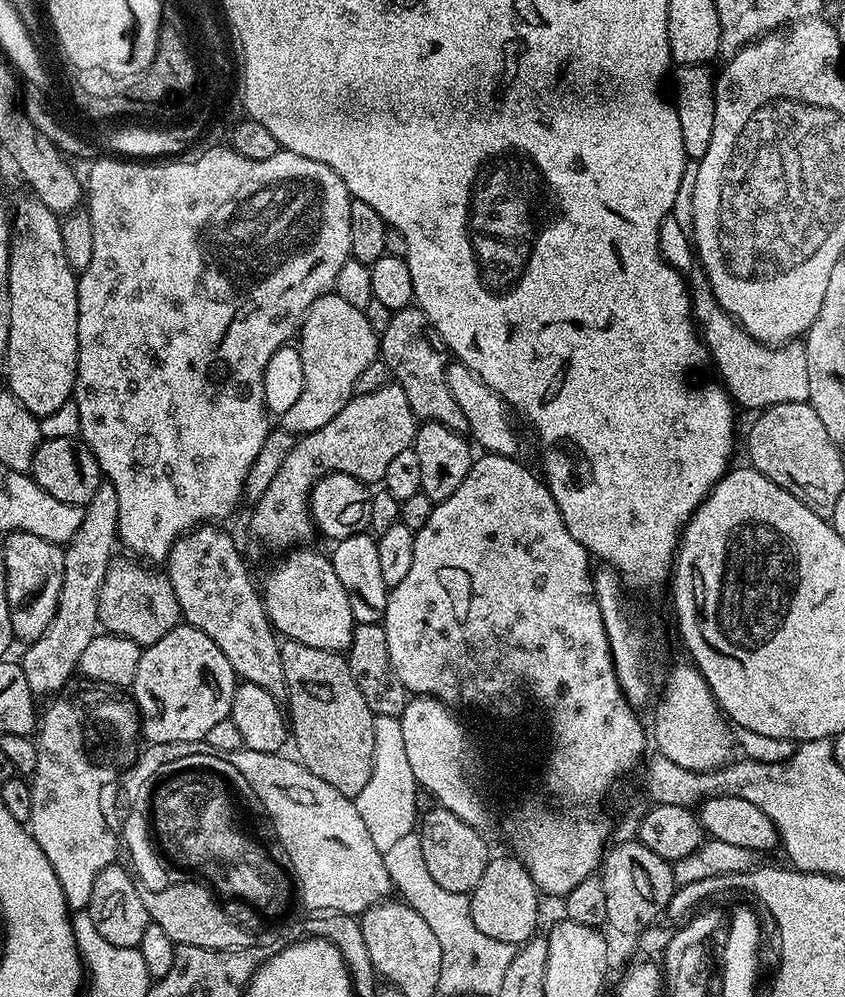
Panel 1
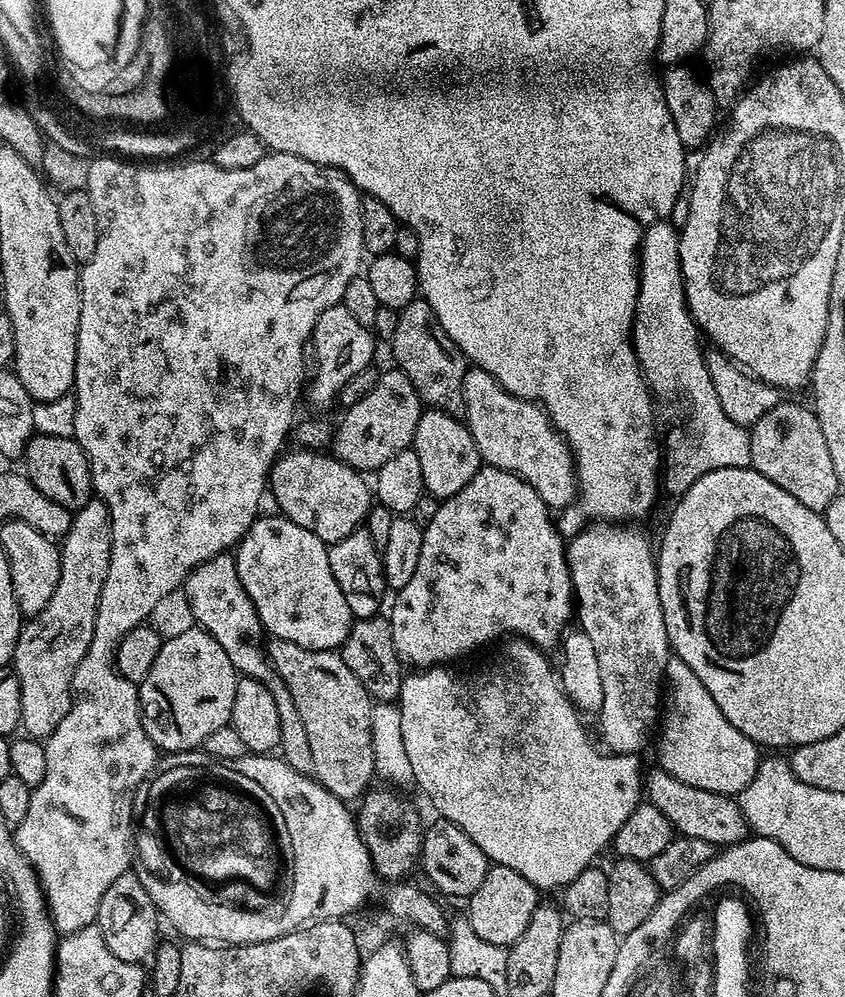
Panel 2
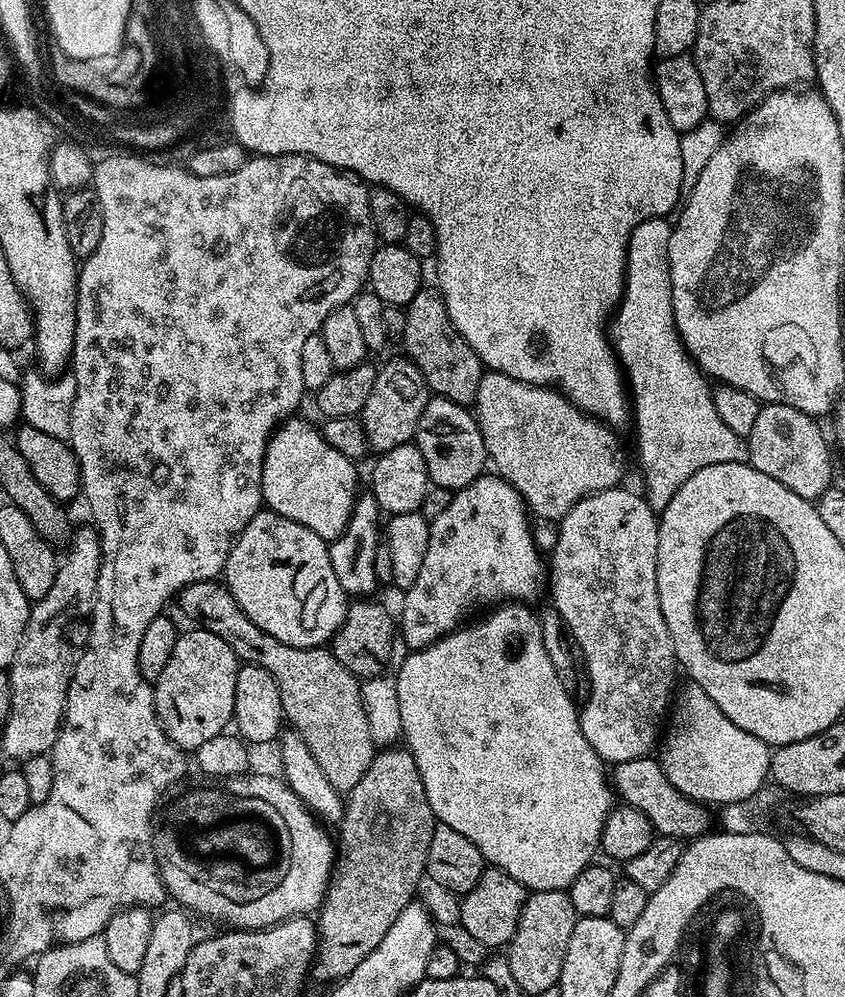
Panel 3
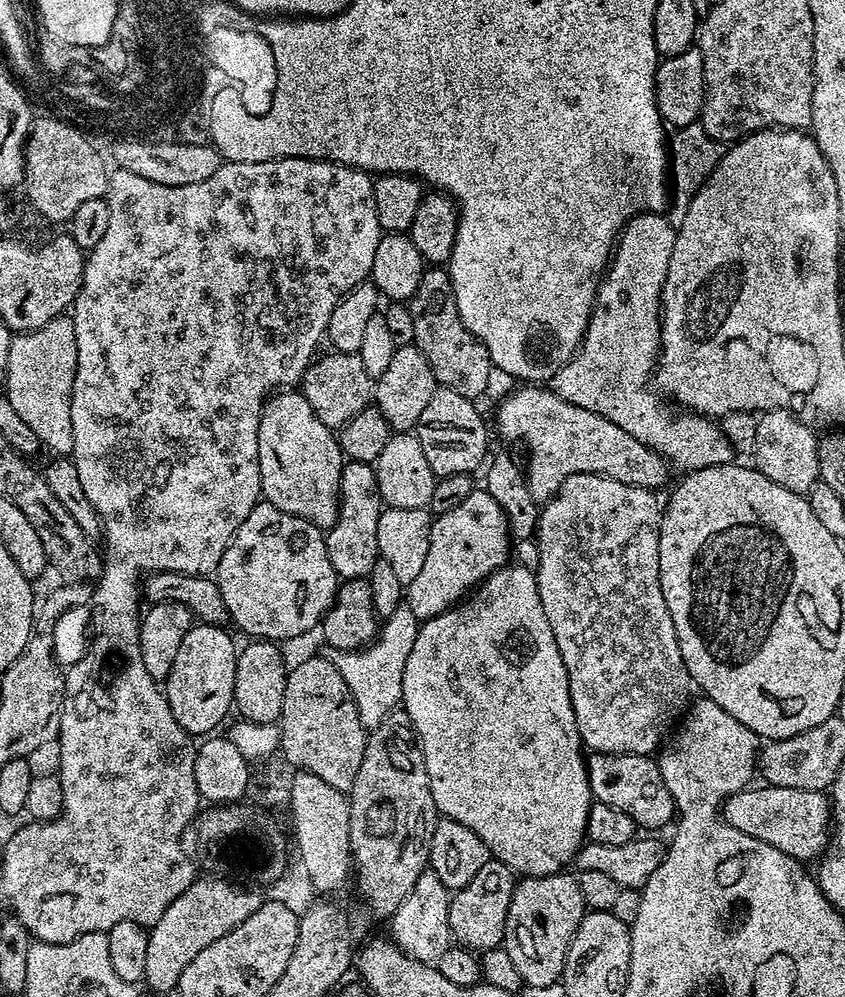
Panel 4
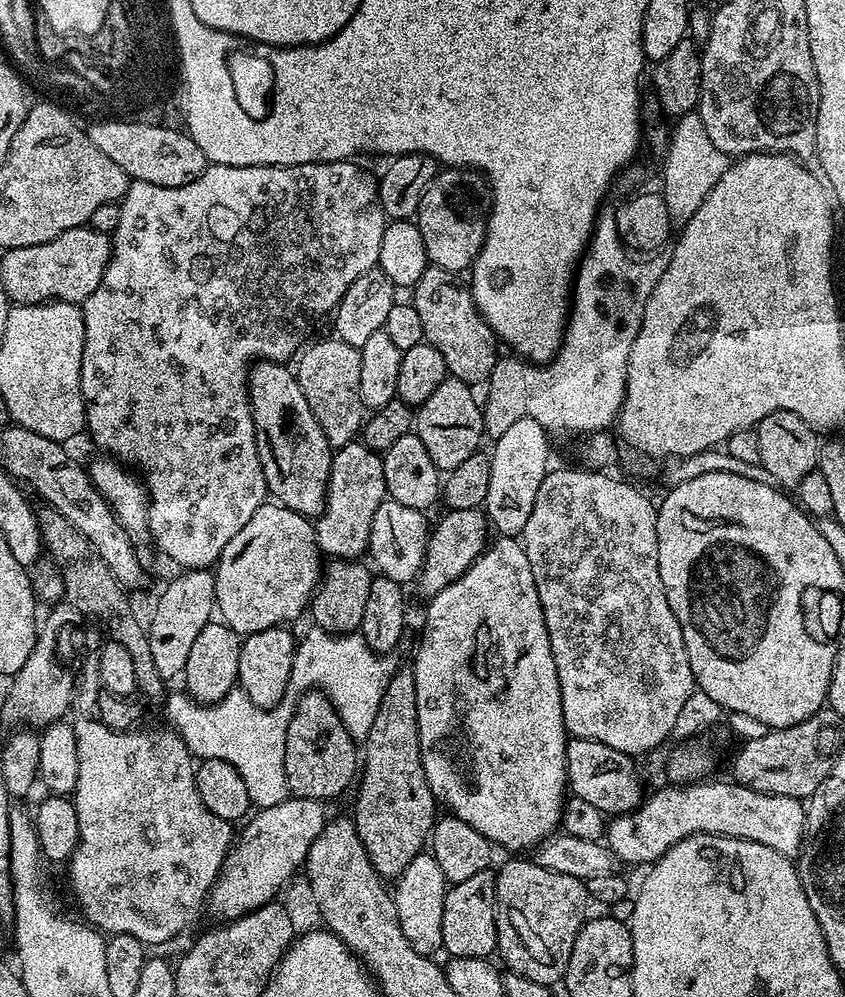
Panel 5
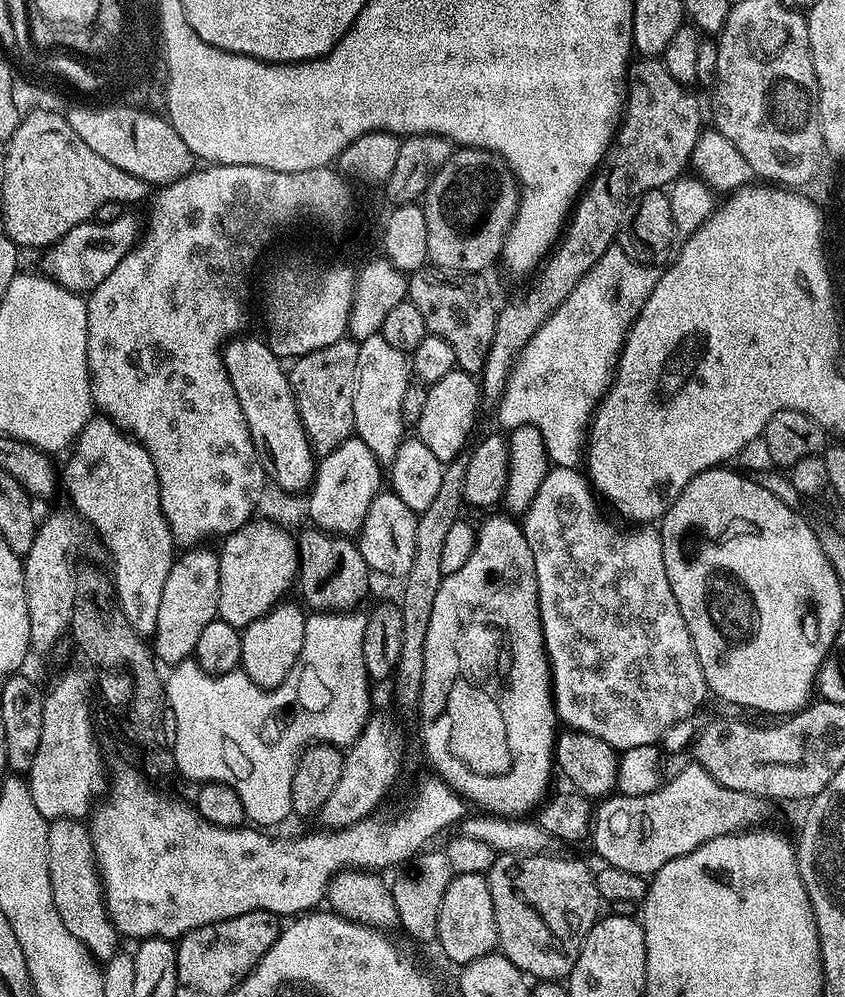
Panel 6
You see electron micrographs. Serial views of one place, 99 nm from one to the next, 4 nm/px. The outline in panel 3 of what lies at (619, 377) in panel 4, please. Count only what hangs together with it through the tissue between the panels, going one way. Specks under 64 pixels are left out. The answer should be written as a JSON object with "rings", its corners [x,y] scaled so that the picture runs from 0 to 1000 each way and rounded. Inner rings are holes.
{"rings":[[[775,217],[774,219],[769,219],[768,221],[760,222],[755,227],[750,227],[750,231],[746,235],[746,243],[743,244],[743,271],[738,274],[738,295],[734,298],[734,303],[729,307],[729,312],[722,321],[722,340],[724,343],[724,350],[729,353],[729,359],[734,362],[737,372],[741,374],[741,385],[746,390],[746,413],[750,418],[750,425],[753,421],[753,453],[757,456],[757,469],[762,472],[762,489],[761,492],[764,494],[764,501],[770,510],[776,513],[776,515],[782,515],[788,512],[788,508],[793,504],[793,499],[798,499],[798,495],[802,495],[802,491],[807,491],[807,486],[812,484],[812,479],[821,479],[821,475],[826,475],[826,471],[836,471],[836,467],[850,467],[851,465],[878,465],[882,464],[885,460],[885,443],[884,437],[888,435],[889,429],[892,427],[893,421],[897,419],[897,415],[899,414],[902,405],[901,402],[893,401],[888,395],[883,395],[882,393],[876,393],[872,389],[865,389],[863,385],[852,385],[849,388],[847,393],[847,401],[843,398],[843,389],[844,386],[840,384],[839,378],[834,377],[832,373],[830,373],[828,368],[824,366],[819,361],[818,355],[812,352],[809,349],[809,344],[805,341],[805,336],[802,335],[802,331],[800,330],[800,324],[798,323],[798,311],[795,310],[795,288],[793,287],[793,259],[791,256],[793,255],[793,235],[795,234],[795,225],[792,224],[789,220],[785,217]]]}

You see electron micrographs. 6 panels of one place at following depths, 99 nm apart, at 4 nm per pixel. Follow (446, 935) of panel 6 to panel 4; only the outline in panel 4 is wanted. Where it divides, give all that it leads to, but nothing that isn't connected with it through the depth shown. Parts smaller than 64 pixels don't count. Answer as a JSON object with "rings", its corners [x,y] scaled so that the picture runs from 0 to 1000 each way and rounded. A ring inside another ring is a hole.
{"rings":[[[580,861],[575,865],[575,869],[570,869],[570,873],[566,873],[566,877],[561,877],[561,882],[557,885],[551,885],[551,889],[538,892],[534,896],[530,905],[530,924],[533,925],[536,944],[543,950],[555,952],[564,957],[580,953],[581,951],[593,950],[596,945],[600,914],[604,912],[605,899],[608,897],[612,886],[612,876],[600,871],[593,863]]]}

